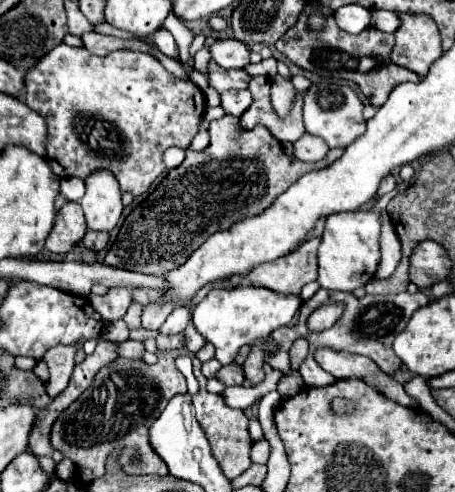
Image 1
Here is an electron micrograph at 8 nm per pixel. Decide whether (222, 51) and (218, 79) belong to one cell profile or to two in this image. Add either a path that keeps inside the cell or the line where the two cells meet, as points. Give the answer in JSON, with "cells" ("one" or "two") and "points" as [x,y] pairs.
{"cells":"two","points":[[212,58],[223,69],[244,70]]}

